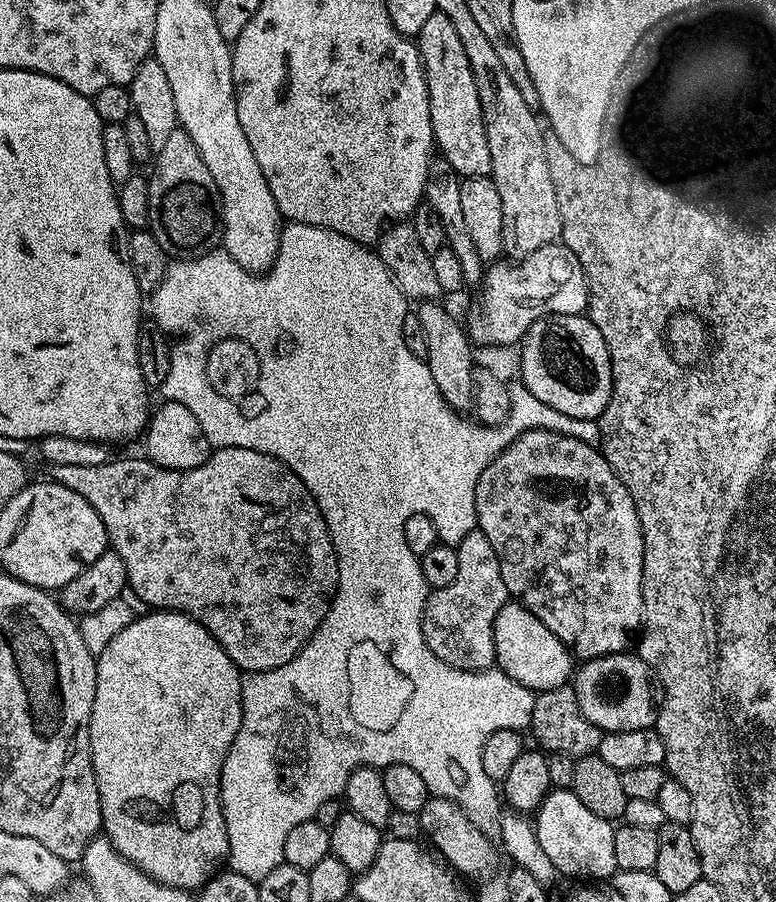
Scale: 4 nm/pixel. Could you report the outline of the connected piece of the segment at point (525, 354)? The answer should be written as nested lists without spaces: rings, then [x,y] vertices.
[[[584,314],[579,316],[544,316],[542,319],[536,320],[532,323],[530,330],[526,330],[523,340],[521,340],[518,345],[518,351],[520,351],[519,383],[524,384],[526,390],[530,390],[530,394],[534,394],[534,398],[538,398],[538,402],[546,402],[546,406],[554,406],[554,410],[559,410],[561,414],[570,414],[570,418],[586,418],[587,420],[599,421],[601,414],[606,410],[606,406],[612,397],[614,369],[606,338],[602,338],[600,328],[594,326],[594,322],[591,318]]]

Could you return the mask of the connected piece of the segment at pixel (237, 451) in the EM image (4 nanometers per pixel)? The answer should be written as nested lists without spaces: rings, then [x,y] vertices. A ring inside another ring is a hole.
[[[217,448],[209,455],[202,466],[194,466],[190,470],[170,470],[158,466],[152,460],[116,460],[109,458],[102,466],[58,466],[48,464],[47,475],[62,486],[70,486],[74,494],[82,494],[94,510],[98,510],[98,518],[102,518],[102,526],[106,526],[108,543],[111,551],[122,558],[128,575],[127,587],[141,600],[148,604],[149,609],[163,610],[166,612],[184,612],[190,618],[194,618],[230,654],[230,658],[241,670],[241,673],[269,672],[278,666],[286,666],[302,650],[302,646],[318,630],[322,618],[332,605],[332,599],[336,596],[338,586],[338,562],[334,554],[332,536],[328,533],[326,522],[302,478],[294,474],[278,458],[270,454],[262,454],[258,450],[246,450],[245,448]]]

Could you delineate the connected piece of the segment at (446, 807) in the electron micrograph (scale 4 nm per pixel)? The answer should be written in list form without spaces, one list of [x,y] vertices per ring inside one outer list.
[[[432,796],[426,802],[426,806],[422,806],[418,815],[420,817],[420,831],[426,840],[428,836],[427,843],[447,861],[449,867],[452,867],[457,874],[469,881],[484,882],[495,873],[492,871],[496,868],[497,845],[495,843],[492,845],[488,841],[490,839],[489,833],[474,826],[474,822],[470,822],[467,814],[453,800]]]

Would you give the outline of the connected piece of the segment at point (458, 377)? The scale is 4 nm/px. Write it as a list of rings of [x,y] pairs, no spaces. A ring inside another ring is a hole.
[[[424,302],[415,309],[414,315],[418,322],[422,322],[422,330],[426,333],[426,354],[430,375],[442,398],[446,398],[448,405],[461,414],[468,414],[474,408],[474,363],[472,364],[472,351],[474,345],[468,338],[465,325],[460,324],[440,305],[440,302]]]

